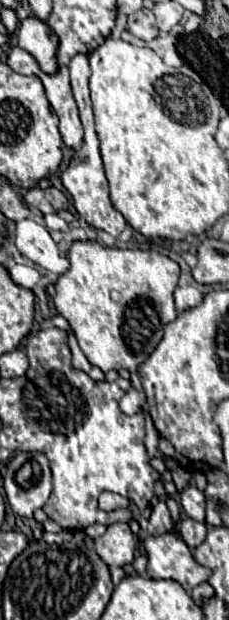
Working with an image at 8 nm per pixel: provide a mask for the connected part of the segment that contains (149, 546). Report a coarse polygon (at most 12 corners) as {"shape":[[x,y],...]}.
{"shape":[[171,533],[143,547],[151,579],[173,579],[191,593],[211,575]]}

